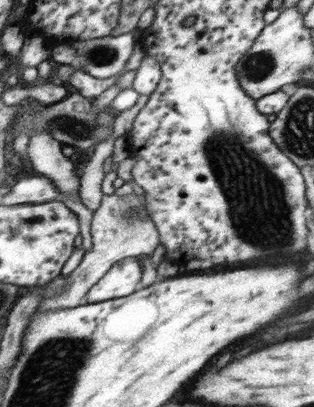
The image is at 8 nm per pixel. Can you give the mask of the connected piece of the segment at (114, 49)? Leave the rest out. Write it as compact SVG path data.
M137 29L122 37L110 36L88 39L88 41L68 41L64 45L56 45L56 49L53 50L53 59L62 65L68 65L71 69L87 71L98 79L110 79L110 77L122 75L128 69L128 63L136 51L136 43L139 42L136 33L140 33L140 30Z

